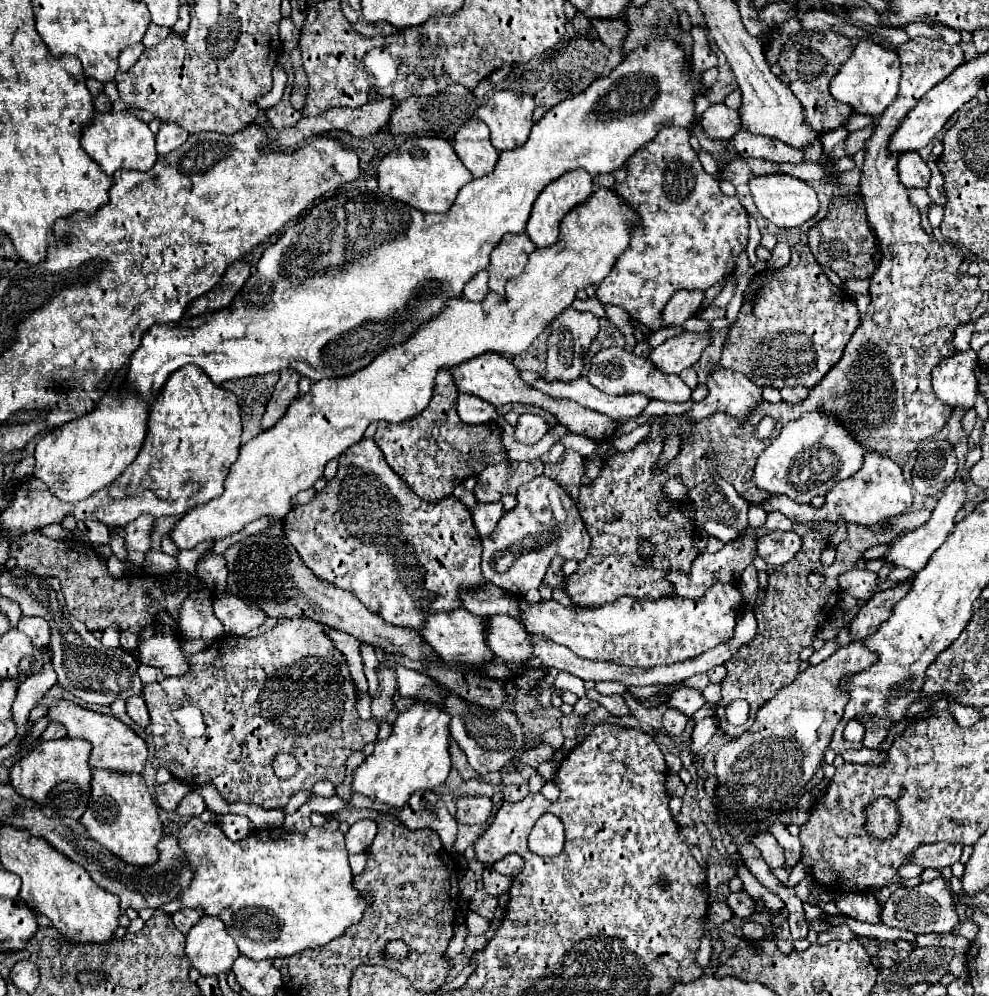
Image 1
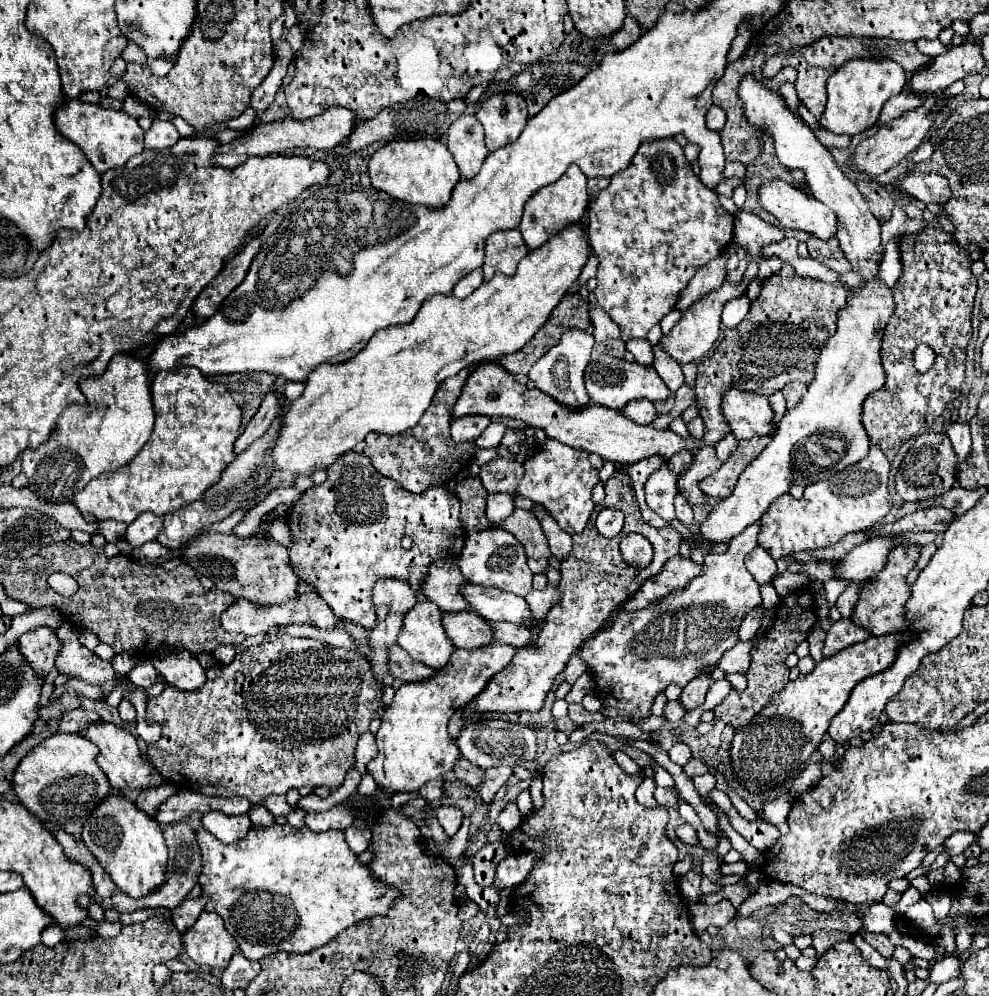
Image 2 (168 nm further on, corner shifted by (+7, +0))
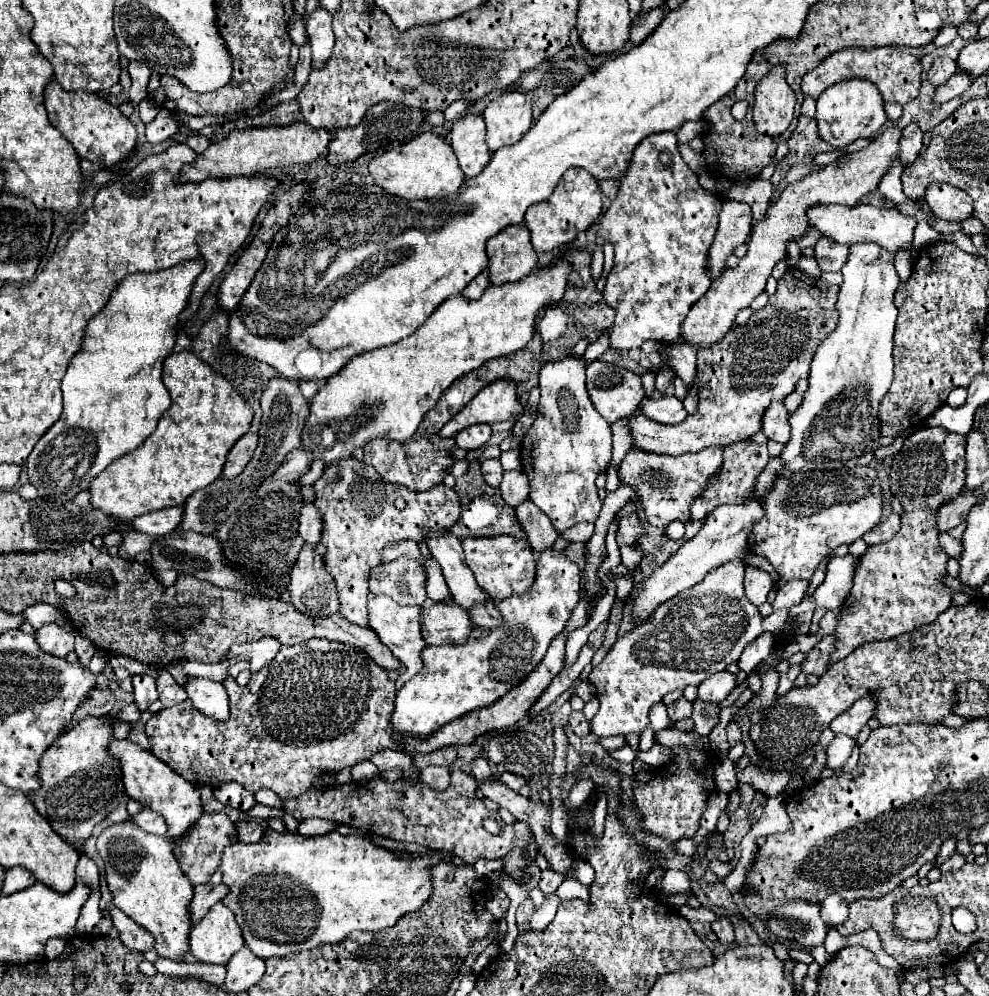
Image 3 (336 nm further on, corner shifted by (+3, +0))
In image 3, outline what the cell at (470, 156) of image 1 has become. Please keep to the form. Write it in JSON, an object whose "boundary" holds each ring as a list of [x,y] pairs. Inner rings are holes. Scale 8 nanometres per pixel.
{"boundary":[[[466,114],[454,122],[450,130],[450,144],[460,162],[466,178],[474,178],[490,162],[492,152],[486,146],[486,126],[484,118],[476,114]]]}

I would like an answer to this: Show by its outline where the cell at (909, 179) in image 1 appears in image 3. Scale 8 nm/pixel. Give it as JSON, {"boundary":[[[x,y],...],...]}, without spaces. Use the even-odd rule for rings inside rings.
{"boundary":[[[934,182],[932,186],[926,188],[924,200],[928,202],[930,210],[936,212],[936,216],[960,222],[972,216],[972,202],[970,196],[964,190],[958,190],[950,184]]]}

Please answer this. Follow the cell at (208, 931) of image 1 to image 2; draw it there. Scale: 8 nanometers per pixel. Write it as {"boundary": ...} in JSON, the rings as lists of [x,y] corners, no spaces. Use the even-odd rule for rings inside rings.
{"boundary":[[[202,912],[194,926],[182,936],[182,944],[194,964],[222,970],[238,950],[238,942],[214,912]]]}

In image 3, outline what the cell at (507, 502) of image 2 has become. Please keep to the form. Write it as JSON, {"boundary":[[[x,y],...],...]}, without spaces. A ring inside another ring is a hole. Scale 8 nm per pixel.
{"boundary":[[[512,470],[504,474],[504,480],[500,484],[500,492],[502,492],[502,500],[510,506],[518,506],[520,502],[524,502],[524,498],[528,498],[528,478],[522,470]]]}

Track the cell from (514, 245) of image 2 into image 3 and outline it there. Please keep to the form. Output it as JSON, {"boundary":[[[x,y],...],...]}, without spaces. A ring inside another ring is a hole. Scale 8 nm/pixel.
{"boundary":[[[526,224],[506,226],[486,242],[490,258],[490,282],[504,284],[516,282],[536,268],[538,254],[530,244],[530,232]]]}

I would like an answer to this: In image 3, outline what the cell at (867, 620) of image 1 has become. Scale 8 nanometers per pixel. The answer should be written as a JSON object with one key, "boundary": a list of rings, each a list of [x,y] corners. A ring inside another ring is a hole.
{"boundary":[[[834,634],[824,636],[824,638],[806,654],[806,660],[802,662],[802,672],[822,676],[822,674],[828,670],[828,660],[830,660],[832,652],[836,650],[834,646],[836,646],[836,636],[834,636]]]}

